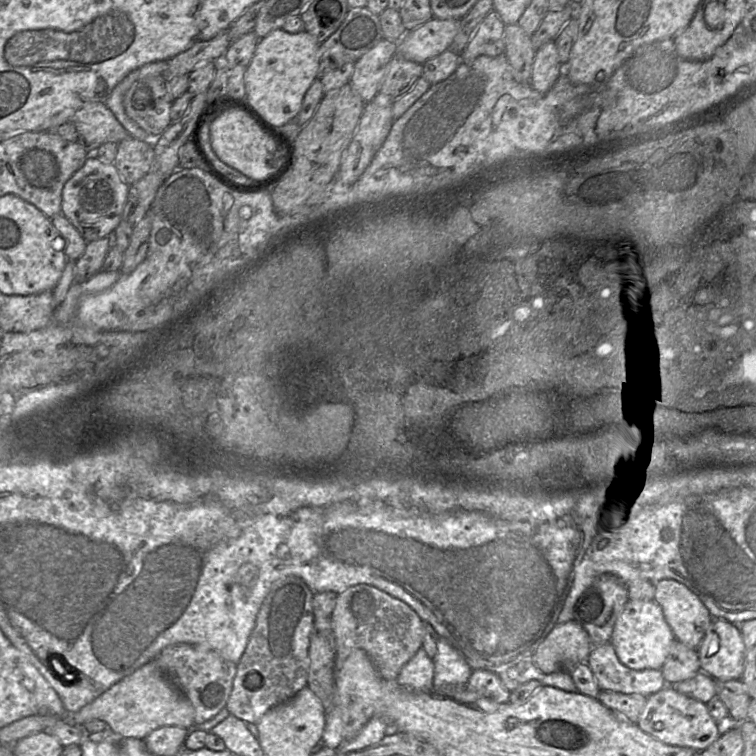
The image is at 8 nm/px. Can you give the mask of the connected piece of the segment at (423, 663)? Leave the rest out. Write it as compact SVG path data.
M420 648L400 670L397 681L404 688L414 692L431 692L434 690L433 679L433 660Z

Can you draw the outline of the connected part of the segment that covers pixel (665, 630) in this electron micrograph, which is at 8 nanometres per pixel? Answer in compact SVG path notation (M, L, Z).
M629 599L616 620L610 644L621 663L630 669L661 670L674 641L674 634L666 623L660 606L655 601Z

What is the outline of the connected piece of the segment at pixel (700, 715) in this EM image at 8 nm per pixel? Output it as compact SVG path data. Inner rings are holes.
M666 685L647 697L637 722L639 728L657 740L672 746L704 751L712 745L726 725L718 724L710 715L706 703L690 698Z

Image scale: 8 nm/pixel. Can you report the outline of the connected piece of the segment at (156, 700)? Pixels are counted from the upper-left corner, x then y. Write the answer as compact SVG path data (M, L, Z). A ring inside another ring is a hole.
M151 660L77 712L69 712L64 719L69 724L84 724L93 719L103 720L113 732L123 737L143 739L162 726L180 726L186 729L193 727L195 709L158 663Z

